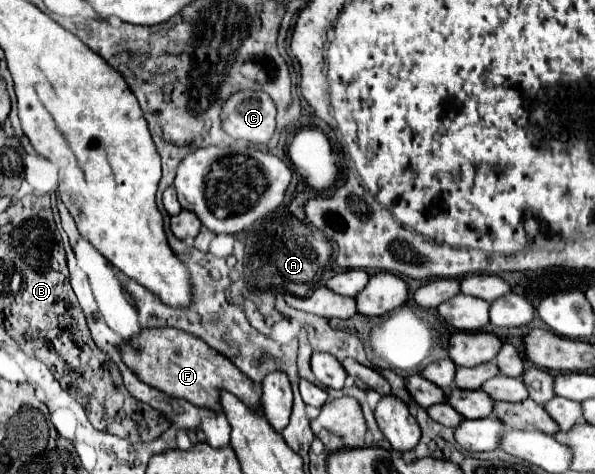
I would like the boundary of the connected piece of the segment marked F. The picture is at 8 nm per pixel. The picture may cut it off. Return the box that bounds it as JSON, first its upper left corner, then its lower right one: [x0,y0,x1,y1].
[121,328,263,412]

